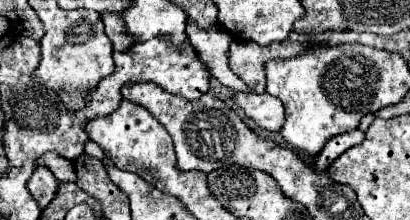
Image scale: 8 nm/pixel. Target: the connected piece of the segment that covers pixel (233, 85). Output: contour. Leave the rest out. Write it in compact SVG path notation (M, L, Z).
M187 20L187 36L189 36L189 42L191 42L193 50L197 52L197 56L205 64L205 68L223 86L227 86L231 90L249 92L247 84L241 78L237 78L229 68L229 62L227 62L227 52L229 52L229 44L231 44L229 32L225 32L221 26L201 30Z

